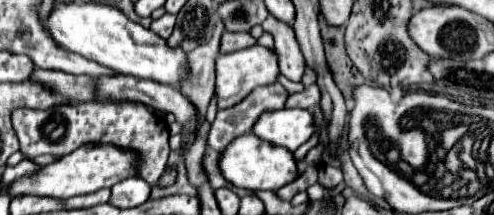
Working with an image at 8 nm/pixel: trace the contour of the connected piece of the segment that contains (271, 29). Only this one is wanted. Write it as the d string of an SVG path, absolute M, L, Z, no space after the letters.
M268 16L262 22L262 28L272 34L274 38L274 52L278 56L278 68L280 72L292 80L292 82L300 82L302 74L304 74L304 56L300 52L300 46L294 38L294 30L292 26L278 22L274 16Z

